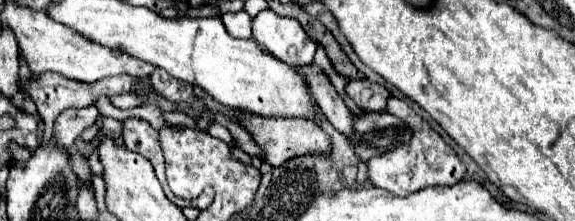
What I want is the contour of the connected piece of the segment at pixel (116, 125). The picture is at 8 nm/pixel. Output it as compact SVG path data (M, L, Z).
M103 118L103 126L101 132L111 136L111 138L119 138L121 136L121 122L115 118Z

